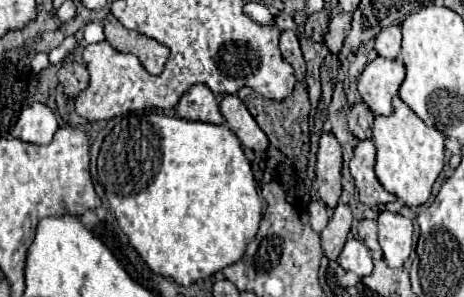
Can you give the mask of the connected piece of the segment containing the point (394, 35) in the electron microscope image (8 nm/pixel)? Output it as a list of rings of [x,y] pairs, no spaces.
[[[389,25],[385,27],[379,37],[375,39],[375,49],[381,57],[395,59],[401,51],[401,27],[399,25]]]

